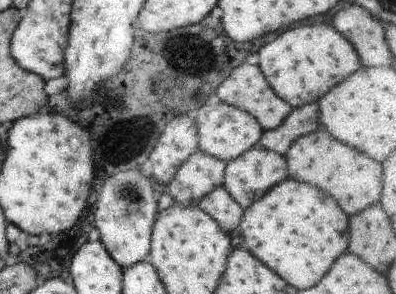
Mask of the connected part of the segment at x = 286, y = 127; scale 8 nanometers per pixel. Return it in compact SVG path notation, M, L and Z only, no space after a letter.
M317 102L293 108L278 128L263 130L259 146L285 156L295 140L322 127Z

